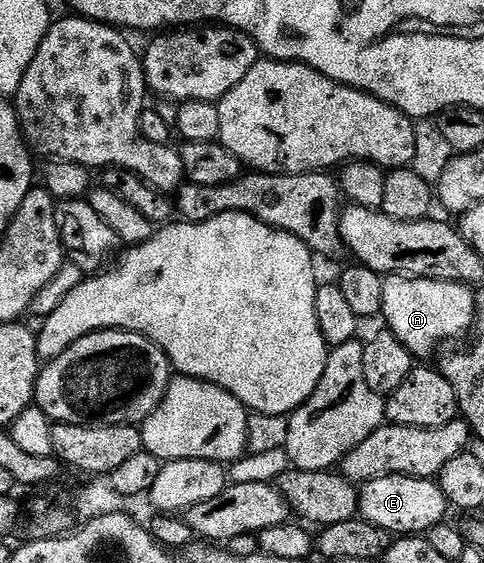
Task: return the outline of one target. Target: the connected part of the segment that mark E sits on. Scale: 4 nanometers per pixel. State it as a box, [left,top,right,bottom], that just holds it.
[359,475,450,535]

